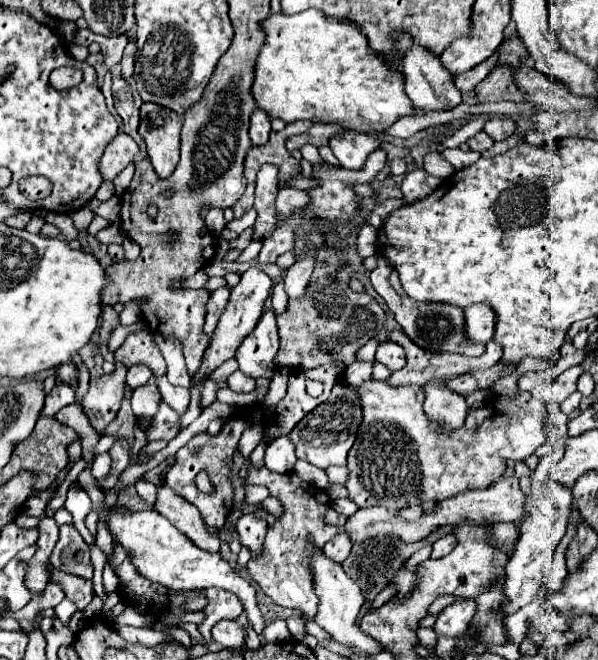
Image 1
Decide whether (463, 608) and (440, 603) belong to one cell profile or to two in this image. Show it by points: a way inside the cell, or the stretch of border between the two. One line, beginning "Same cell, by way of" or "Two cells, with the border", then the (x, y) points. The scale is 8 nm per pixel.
Two cells, with the border (439, 614), (445, 608), (447, 608), (447, 606), (451, 606), (453, 602), (457, 602), (458, 597)

